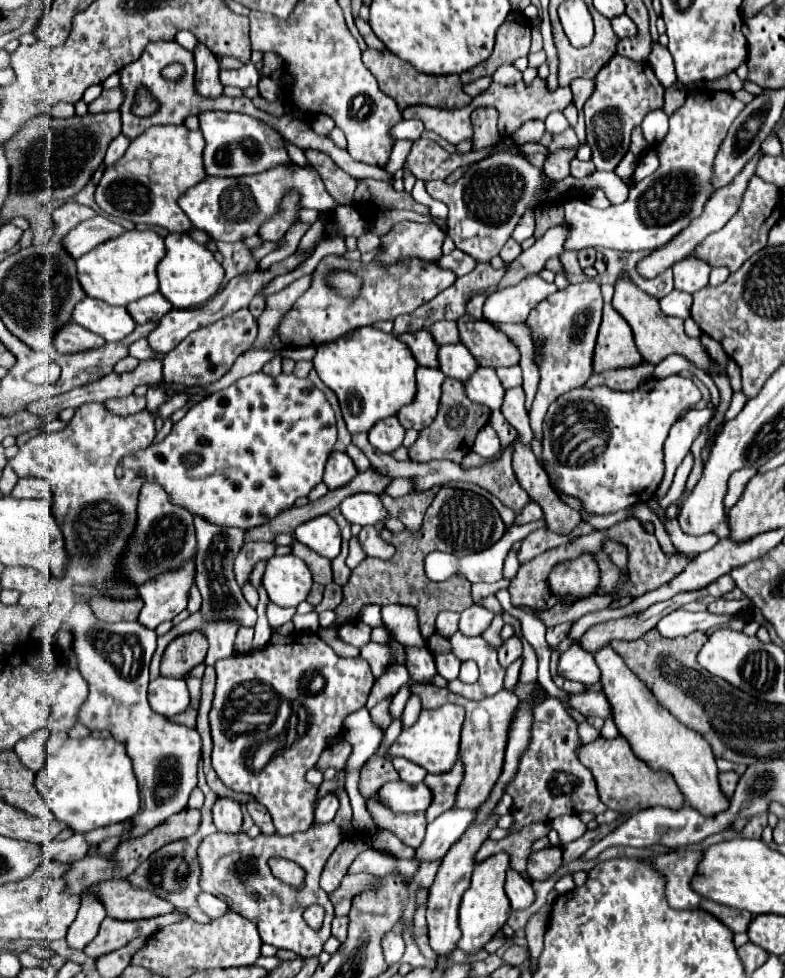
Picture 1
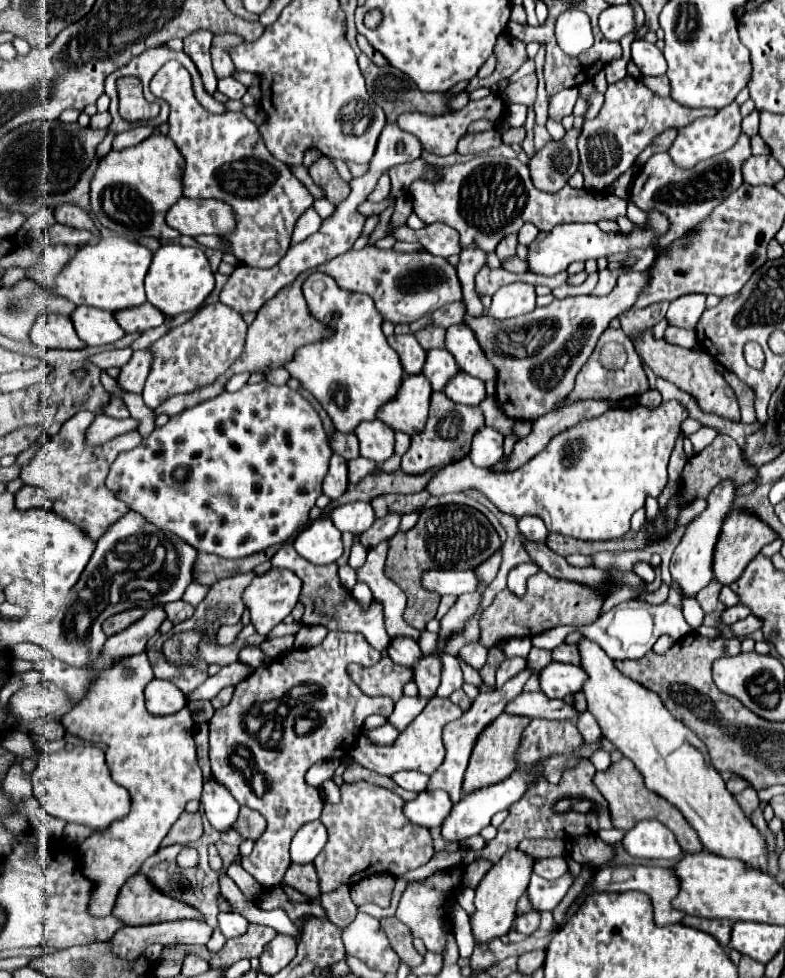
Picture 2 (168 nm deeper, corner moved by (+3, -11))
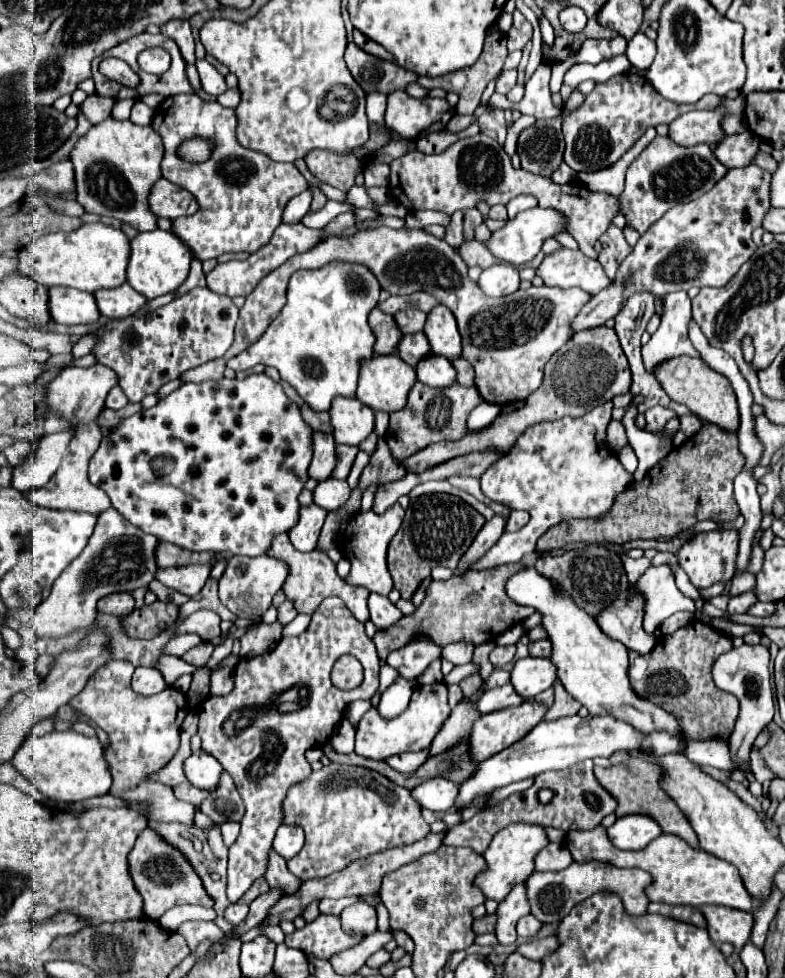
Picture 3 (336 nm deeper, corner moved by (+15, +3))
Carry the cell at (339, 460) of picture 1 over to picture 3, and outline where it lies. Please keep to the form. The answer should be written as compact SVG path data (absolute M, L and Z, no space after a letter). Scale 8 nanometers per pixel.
M313 433L313 461L309 465L309 477L315 481L325 481L331 477L333 465L337 461L335 441L329 433Z

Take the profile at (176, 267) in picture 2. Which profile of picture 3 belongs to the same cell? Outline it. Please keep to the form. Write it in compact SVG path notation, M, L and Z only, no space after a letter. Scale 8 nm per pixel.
M149 231L149 233L139 233L131 243L131 255L129 255L129 265L127 265L127 283L147 299L155 299L165 293L173 293L179 289L179 285L187 279L189 273L189 263L191 263L191 253L181 245L181 241L171 233L171 231Z

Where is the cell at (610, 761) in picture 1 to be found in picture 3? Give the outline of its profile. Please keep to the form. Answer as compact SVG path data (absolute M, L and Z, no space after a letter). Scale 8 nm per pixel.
M633 755L627 765L617 765L617 767L609 767L609 769L595 767L595 775L601 781L601 785L609 793L613 793L613 797L617 799L617 803L619 803L619 807L615 811L617 817L631 815L631 813L649 815L649 817L653 817L659 823L659 827L663 829L663 833L673 833L673 835L685 839L691 847L699 847L699 839L697 839L695 831L691 829L685 813L663 791L663 787L661 787L661 775L663 775L663 771L661 771L661 767L655 761L651 761L647 757L641 757L641 755Z

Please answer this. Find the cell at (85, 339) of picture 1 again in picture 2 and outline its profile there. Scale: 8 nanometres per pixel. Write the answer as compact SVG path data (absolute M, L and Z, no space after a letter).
M41 315L33 329L31 341L39 349L85 349L87 343L79 339L69 317L63 315Z

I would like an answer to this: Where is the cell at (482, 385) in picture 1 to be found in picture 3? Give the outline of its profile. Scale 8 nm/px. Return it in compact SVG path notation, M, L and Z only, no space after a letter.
M427 355L415 365L417 381L429 387L447 387L455 381L455 369L449 359L441 355Z

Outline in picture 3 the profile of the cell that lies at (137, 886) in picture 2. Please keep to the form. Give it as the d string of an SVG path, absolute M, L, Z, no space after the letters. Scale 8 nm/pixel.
M149 827L139 835L133 851L129 853L129 867L131 867L131 877L137 885L137 891L143 897L145 913L151 919L159 919L167 909L175 905L213 907L213 899L207 895L203 881L195 873L189 859L177 847L169 845L157 831Z

